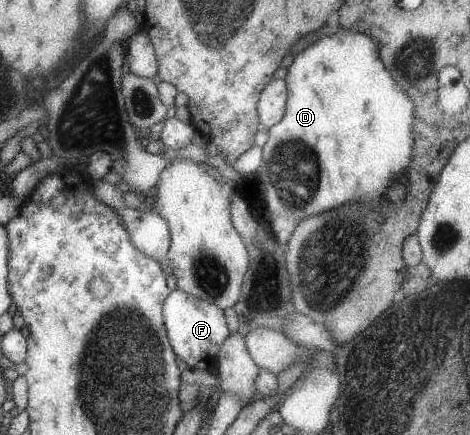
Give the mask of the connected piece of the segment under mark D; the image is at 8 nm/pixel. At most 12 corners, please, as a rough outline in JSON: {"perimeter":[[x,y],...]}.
{"perimeter":[[372,37],[295,55],[266,217],[383,202],[415,106]]}

